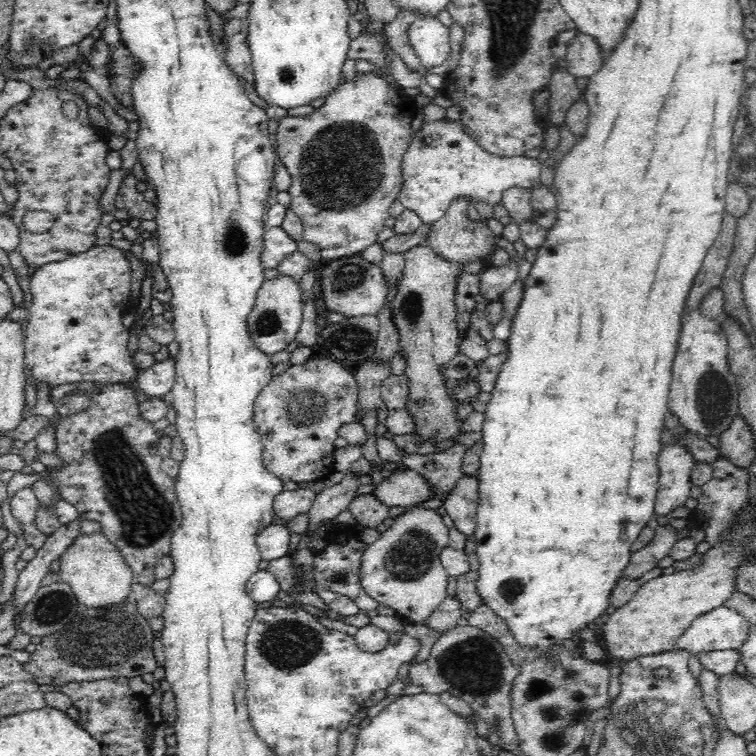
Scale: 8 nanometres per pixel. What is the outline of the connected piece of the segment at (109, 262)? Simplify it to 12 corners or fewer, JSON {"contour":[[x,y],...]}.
{"contour":[[126,251],[30,274],[34,379],[135,382]]}

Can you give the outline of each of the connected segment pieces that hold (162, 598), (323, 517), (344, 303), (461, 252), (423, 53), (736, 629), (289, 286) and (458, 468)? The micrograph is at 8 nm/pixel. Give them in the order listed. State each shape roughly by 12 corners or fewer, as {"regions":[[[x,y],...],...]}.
{"regions":[[[131,584],[129,597],[158,634],[167,592]],[[360,475],[340,482],[316,496],[307,512],[310,530],[346,511],[361,486]],[[360,255],[323,263],[325,306],[375,315],[386,302],[381,264]],[[455,196],[424,245],[462,262],[494,250],[488,226],[467,217],[474,197]],[[432,14],[410,26],[424,68],[450,56],[448,26]],[[722,606],[701,614],[675,640],[690,653],[739,650],[749,622]],[[278,272],[258,287],[247,331],[264,354],[296,341],[300,279]],[[454,440],[433,454],[402,454],[400,466],[450,492],[468,446]]]}

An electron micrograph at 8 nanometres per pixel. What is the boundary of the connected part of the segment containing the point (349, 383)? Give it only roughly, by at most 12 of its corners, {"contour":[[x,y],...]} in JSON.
{"contour":[[322,354],[256,395],[264,463],[304,485],[335,471],[360,385]]}

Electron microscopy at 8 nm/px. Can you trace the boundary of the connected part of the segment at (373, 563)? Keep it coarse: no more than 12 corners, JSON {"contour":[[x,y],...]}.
{"contour":[[406,508],[369,544],[363,590],[423,624],[445,602],[450,521]]}

